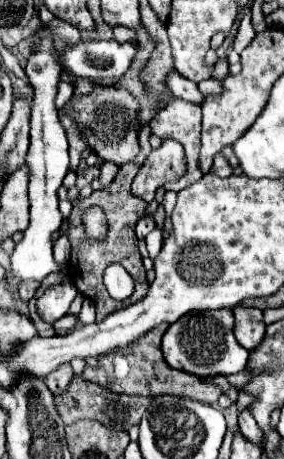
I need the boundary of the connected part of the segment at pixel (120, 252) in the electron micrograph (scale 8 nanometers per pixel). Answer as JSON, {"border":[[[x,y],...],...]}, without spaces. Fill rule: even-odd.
{"border":[[[145,125],[139,133],[139,155],[131,161],[131,163],[125,163],[119,167],[119,173],[117,177],[113,179],[111,185],[107,185],[103,191],[93,191],[93,195],[89,199],[81,199],[81,201],[73,201],[73,209],[69,213],[69,229],[67,229],[67,237],[73,245],[73,251],[71,251],[71,259],[69,259],[69,267],[67,267],[67,273],[71,271],[71,279],[75,283],[75,287],[89,299],[93,299],[95,307],[97,307],[97,319],[113,313],[113,309],[121,309],[121,305],[129,305],[133,301],[139,301],[141,297],[145,297],[147,293],[147,277],[145,277],[145,267],[141,263],[141,255],[137,251],[137,237],[135,237],[135,225],[137,221],[143,217],[143,213],[147,211],[147,203],[141,201],[141,197],[135,197],[131,193],[131,181],[137,173],[137,169],[141,167],[141,161],[145,161],[145,157],[149,155],[149,125]],[[91,205],[101,205],[105,209],[105,215],[107,215],[107,221],[109,221],[109,233],[105,237],[105,241],[89,241],[85,239],[85,233],[83,233],[83,227],[81,227],[81,213],[83,209],[91,207]],[[111,263],[119,263],[127,269],[127,273],[131,273],[131,277],[135,279],[135,291],[129,299],[125,301],[117,301],[113,297],[109,297],[105,285],[103,285],[103,271],[105,267],[109,267]]]}

